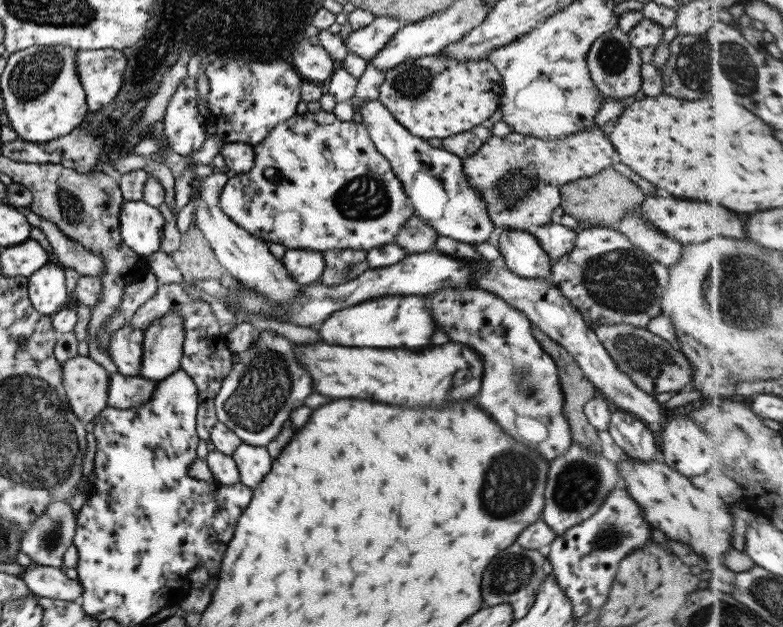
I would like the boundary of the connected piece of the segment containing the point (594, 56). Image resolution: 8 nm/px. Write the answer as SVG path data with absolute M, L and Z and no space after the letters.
M611 27L611 31L601 34L592 42L587 51L586 64L591 82L595 84L601 96L621 100L627 96L633 96L640 89L642 63L637 50L638 48L629 42L627 33L618 27Z

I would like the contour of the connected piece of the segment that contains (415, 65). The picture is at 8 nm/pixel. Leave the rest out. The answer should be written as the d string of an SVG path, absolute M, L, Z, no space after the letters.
M439 54L412 59L384 72L379 85L377 100L387 107L395 120L413 136L422 139L447 138L469 130L473 126L487 123L487 118L498 108L501 96L501 77L486 59L459 63L445 59Z

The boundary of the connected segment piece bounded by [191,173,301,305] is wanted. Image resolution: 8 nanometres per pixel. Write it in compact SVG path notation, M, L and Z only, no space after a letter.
M211 173L191 179L191 192L195 196L195 228L203 234L217 261L237 283L245 284L250 290L263 294L271 303L285 305L298 294L301 286L287 275L282 262L271 255L265 241L251 236L221 212L218 205L219 194L227 180L228 176L223 173Z

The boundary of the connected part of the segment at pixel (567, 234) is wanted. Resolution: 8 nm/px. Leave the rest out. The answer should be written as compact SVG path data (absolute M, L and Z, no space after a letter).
M553 222L541 224L534 233L534 237L547 253L550 262L559 261L563 256L569 255L573 250L575 236L577 233L573 229Z

